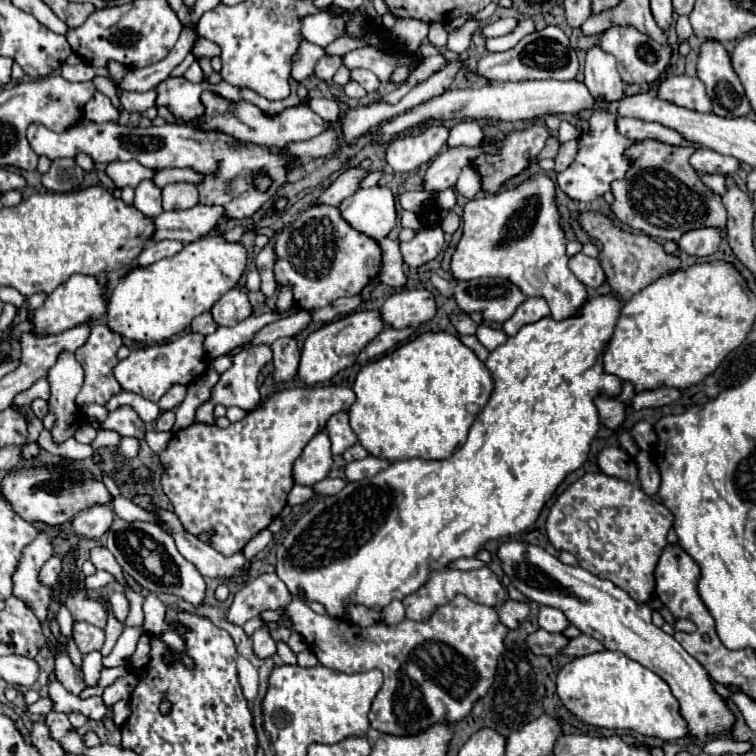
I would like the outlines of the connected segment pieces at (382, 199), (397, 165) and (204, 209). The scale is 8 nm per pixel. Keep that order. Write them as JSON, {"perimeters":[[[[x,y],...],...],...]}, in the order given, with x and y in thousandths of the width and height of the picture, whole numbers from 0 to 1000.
{"perimeters":[[[[489,247],[476,250],[466,261],[450,269],[452,287],[481,311],[503,319],[513,313],[524,298],[524,274],[521,255],[513,247]]],[[[566,165],[553,176],[524,181],[511,194],[511,216],[526,226],[540,229],[561,216],[569,216],[585,197],[595,179],[587,165]]],[[[257,271],[246,279],[217,279],[204,290],[206,306],[201,319],[233,316],[241,321],[254,321],[267,311],[275,311],[286,295],[296,287],[296,274],[291,271]]]]}

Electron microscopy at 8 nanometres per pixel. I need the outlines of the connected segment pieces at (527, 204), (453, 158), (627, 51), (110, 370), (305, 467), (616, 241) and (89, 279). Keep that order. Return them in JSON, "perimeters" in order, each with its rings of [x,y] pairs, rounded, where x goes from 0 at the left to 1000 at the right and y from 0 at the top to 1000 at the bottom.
{"perimeters":[[[[720,226],[693,237],[683,250],[622,263],[614,274],[611,292],[611,313],[595,345],[601,369],[672,369],[688,380],[693,390],[720,393],[733,422],[754,419],[770,406],[778,388],[751,356],[749,313],[741,300],[735,245]]],[[[640,181],[630,194],[593,194],[593,200],[582,202],[569,216],[561,234],[561,250],[579,255],[598,247],[611,221],[622,218],[632,205],[651,200],[659,200],[659,184],[653,181]]],[[[812,33],[804,41],[799,41],[794,57],[791,57],[799,67],[810,70],[817,81],[817,97],[823,102],[825,110],[839,110],[839,112],[860,112],[865,110],[873,97],[881,91],[881,86],[886,83],[886,73],[889,67],[873,67],[876,60],[857,52],[857,46],[841,41],[839,36],[820,36]]],[[[124,427],[119,433],[119,446],[98,467],[103,480],[111,485],[111,509],[108,509],[108,517],[101,525],[103,538],[119,536],[119,533],[140,536],[148,522],[156,522],[161,517],[159,507],[153,507],[153,499],[151,499],[151,485],[156,483],[153,464],[156,464],[159,456],[161,456],[161,446],[156,440],[151,440],[140,427]]],[[[431,570],[418,573],[410,586],[402,591],[399,602],[389,610],[386,631],[389,639],[397,642],[415,642],[434,631],[439,618],[439,599],[437,599],[437,581]]],[[[770,282],[767,284],[767,298],[770,303],[791,316],[796,321],[796,332],[794,332],[794,348],[796,348],[796,356],[804,366],[804,374],[810,377],[812,388],[823,396],[823,398],[831,398],[836,396],[836,390],[841,390],[844,385],[849,385],[854,377],[860,377],[862,372],[873,369],[876,364],[884,364],[889,358],[894,358],[899,353],[899,343],[892,340],[892,337],[884,337],[873,321],[862,319],[857,311],[836,311],[836,308],[828,308],[817,300],[812,300],[807,295],[804,287],[799,287],[796,282]]],[[[95,364],[87,374],[74,380],[58,398],[53,409],[48,409],[48,417],[42,419],[42,427],[53,443],[69,443],[69,440],[82,440],[87,435],[103,433],[108,427],[122,427],[122,425],[135,425],[140,417],[140,380],[130,374],[127,366],[122,364]]]]}

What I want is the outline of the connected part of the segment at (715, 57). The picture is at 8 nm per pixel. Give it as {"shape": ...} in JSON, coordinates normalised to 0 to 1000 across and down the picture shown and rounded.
{"shape":[[[937,52],[926,60],[921,94],[923,104],[934,112],[947,152],[984,155],[992,149],[992,136],[974,94],[968,91],[966,70],[952,54]]]}

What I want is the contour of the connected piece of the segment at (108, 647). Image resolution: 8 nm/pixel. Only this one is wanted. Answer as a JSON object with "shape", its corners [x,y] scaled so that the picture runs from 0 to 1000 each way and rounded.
{"shape":[[[138,795],[138,800],[143,803],[143,824],[140,824],[140,829],[138,829],[138,837],[140,837],[140,848],[138,848],[138,856],[132,858],[132,864],[135,864],[135,869],[140,869],[146,861],[148,861],[148,856],[153,853],[153,848],[156,848],[156,843],[161,840],[161,835],[164,835],[164,824],[159,824],[151,813],[148,813],[148,806],[146,806],[146,798],[143,795]]]}

